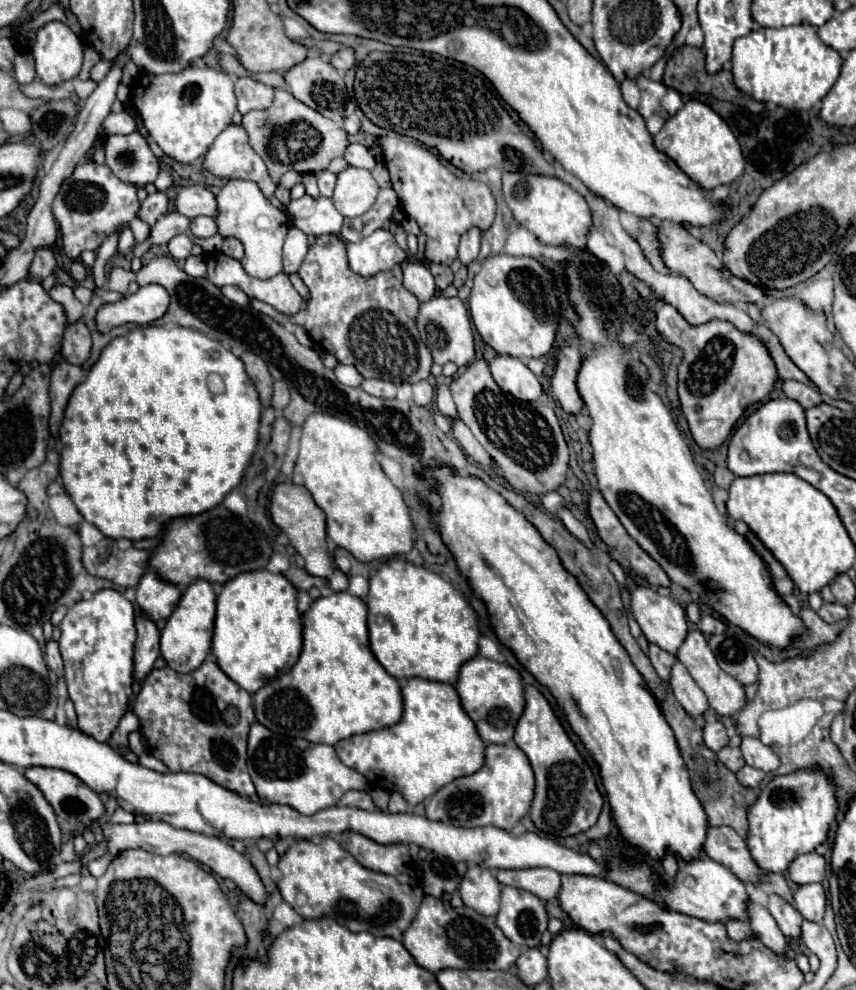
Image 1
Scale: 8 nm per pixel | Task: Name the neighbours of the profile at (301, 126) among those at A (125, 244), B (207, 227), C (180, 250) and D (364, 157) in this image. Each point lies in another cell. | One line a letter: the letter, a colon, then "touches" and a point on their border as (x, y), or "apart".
A: apart
B: apart
C: apart
D: touches (345, 148)

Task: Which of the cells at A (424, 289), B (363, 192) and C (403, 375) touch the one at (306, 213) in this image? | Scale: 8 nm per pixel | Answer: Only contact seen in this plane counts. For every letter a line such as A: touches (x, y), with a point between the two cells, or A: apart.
A: apart
B: touches (335, 207)
C: touches (327, 233)

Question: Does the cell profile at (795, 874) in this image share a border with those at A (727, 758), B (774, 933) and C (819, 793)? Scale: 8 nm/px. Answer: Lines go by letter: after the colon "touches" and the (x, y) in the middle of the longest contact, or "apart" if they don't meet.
A: apart
B: apart
C: touches (795, 858)

